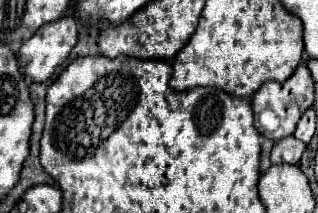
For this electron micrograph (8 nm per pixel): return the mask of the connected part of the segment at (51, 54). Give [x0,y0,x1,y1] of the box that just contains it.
[18,17,78,81]

